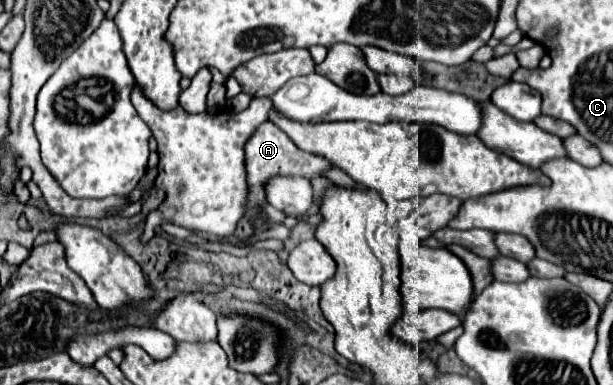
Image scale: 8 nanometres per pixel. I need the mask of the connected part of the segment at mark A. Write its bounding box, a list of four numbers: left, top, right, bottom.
[245,122,331,204]

